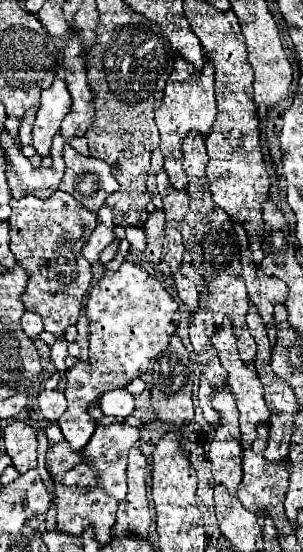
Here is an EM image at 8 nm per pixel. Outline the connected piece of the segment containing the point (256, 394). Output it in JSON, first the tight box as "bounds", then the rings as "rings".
{"bounds":[212,319,268,447],"rings":[[[226,319],[222,323],[222,329],[220,329],[220,347],[218,347],[218,335],[212,337],[212,345],[218,349],[218,355],[220,355],[220,361],[222,361],[222,367],[226,369],[228,373],[228,385],[232,389],[232,395],[236,399],[236,405],[238,405],[238,411],[240,411],[240,433],[242,433],[242,447],[250,447],[252,441],[256,439],[256,425],[258,423],[266,423],[268,421],[268,407],[264,403],[264,391],[262,391],[262,383],[256,375],[256,369],[252,365],[244,365],[244,361],[240,359],[238,355],[238,349],[236,349],[236,337],[232,335],[232,323]]]}

